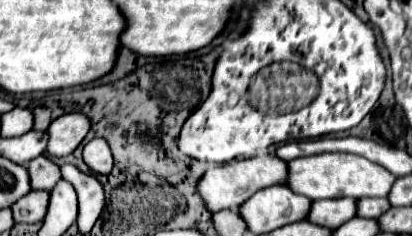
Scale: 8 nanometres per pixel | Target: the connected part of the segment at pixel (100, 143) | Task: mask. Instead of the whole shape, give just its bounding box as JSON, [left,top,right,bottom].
[83,139,113,175]

